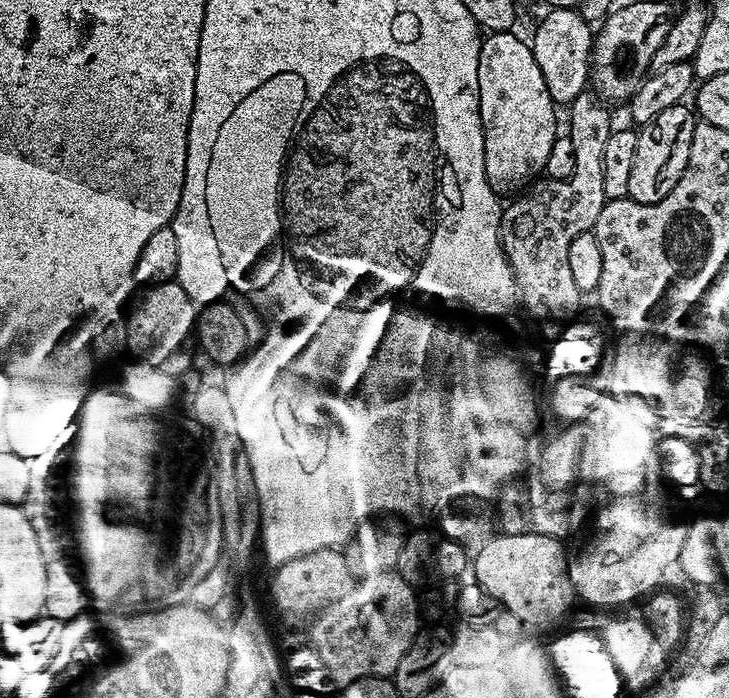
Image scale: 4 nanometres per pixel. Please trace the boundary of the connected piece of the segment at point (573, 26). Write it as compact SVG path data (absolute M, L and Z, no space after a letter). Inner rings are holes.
M548 8L545 13L536 33L530 37L534 62L538 62L538 70L542 70L553 105L571 106L574 98L582 95L590 84L594 28L585 20L583 11L576 8Z

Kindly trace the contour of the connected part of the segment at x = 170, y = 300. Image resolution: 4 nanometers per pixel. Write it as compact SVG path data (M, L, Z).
M178 282L153 284L145 287L130 315L128 346L133 357L144 360L150 366L158 366L166 374L178 377L187 368L193 367L194 361L188 353L188 340L193 339L196 330L198 305L190 299L186 290Z

